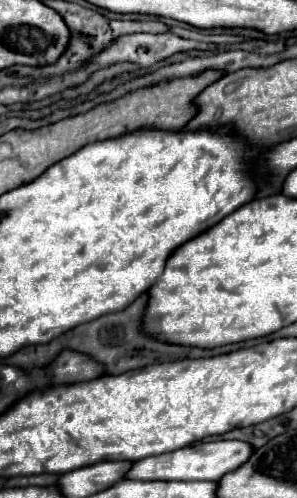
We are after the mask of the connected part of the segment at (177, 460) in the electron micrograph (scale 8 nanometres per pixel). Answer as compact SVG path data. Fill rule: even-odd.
M238 440L200 442L200 444L186 446L174 452L138 460L130 466L130 470L126 472L126 478L128 480L210 480L210 482L218 482L226 472L244 464L244 460L250 454L252 454L252 448Z

